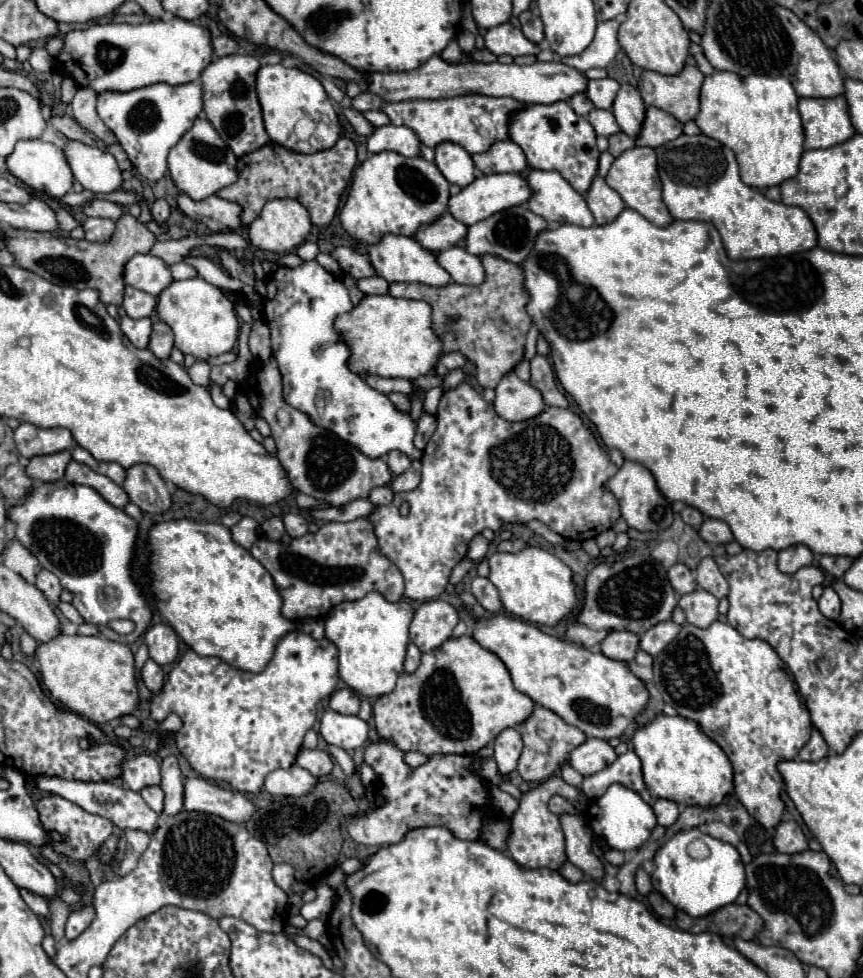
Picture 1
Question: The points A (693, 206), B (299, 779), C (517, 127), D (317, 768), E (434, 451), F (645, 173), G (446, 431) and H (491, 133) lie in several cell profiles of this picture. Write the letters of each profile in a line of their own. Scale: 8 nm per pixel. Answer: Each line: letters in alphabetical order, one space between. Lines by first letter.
A
B
C
D
E G
F
H

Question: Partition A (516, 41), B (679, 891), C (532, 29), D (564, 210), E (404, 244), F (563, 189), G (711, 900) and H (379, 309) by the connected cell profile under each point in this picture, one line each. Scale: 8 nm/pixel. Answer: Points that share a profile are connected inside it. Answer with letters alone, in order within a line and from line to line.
A
B G
C
D F
E
H

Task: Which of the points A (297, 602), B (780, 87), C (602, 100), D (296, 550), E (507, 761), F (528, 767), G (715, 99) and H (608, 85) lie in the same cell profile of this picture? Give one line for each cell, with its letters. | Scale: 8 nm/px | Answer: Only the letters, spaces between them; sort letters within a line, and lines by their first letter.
A D
B G
C H
E
F

